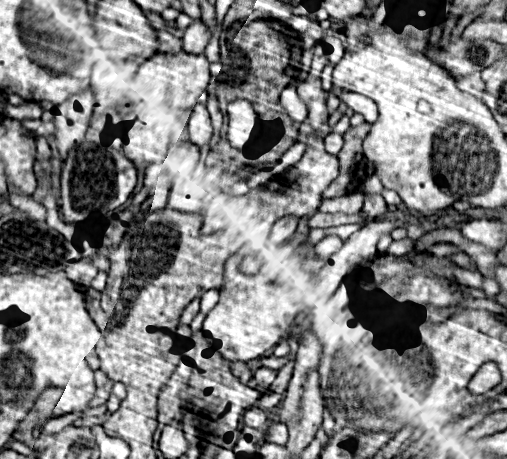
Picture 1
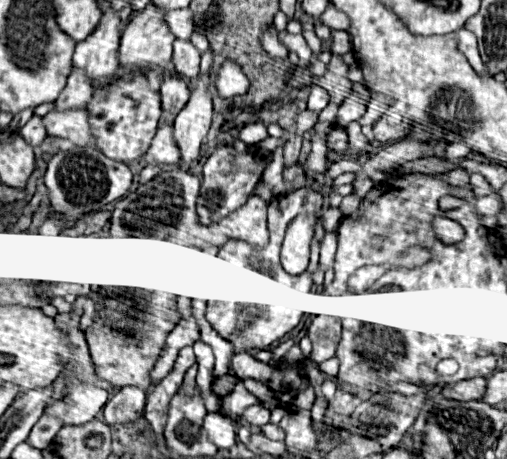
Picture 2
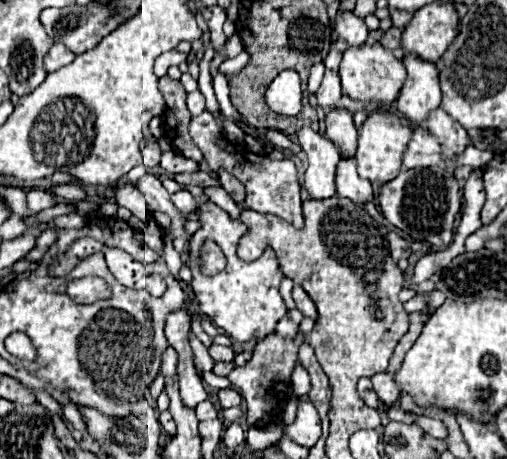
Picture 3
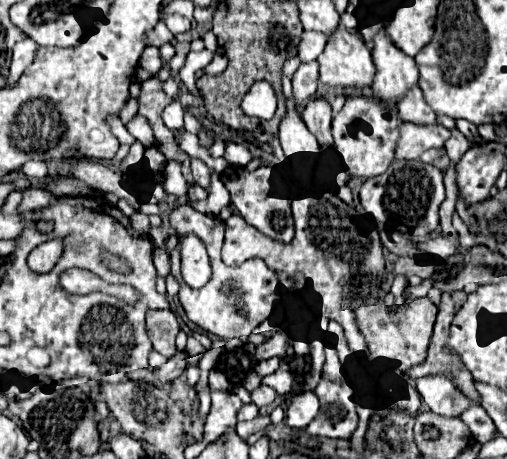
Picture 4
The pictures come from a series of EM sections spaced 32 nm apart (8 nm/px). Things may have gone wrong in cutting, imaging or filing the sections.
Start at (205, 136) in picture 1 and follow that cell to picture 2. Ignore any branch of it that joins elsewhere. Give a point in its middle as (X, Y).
(186, 57)

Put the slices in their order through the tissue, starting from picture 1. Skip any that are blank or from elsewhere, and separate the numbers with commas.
1, 3, 4, 2

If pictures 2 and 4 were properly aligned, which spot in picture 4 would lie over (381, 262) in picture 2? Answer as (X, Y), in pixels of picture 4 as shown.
(110, 281)

